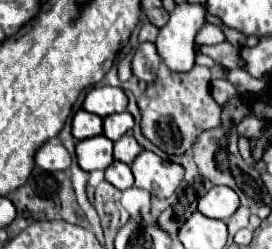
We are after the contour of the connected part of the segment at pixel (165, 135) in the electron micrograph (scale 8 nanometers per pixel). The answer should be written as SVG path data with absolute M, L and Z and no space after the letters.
M194 66L190 72L184 74L160 68L154 84L150 84L148 94L156 104L158 118L142 118L140 126L144 136L166 154L190 152L192 142L200 132L220 126L222 108L210 96L210 70L204 66Z

